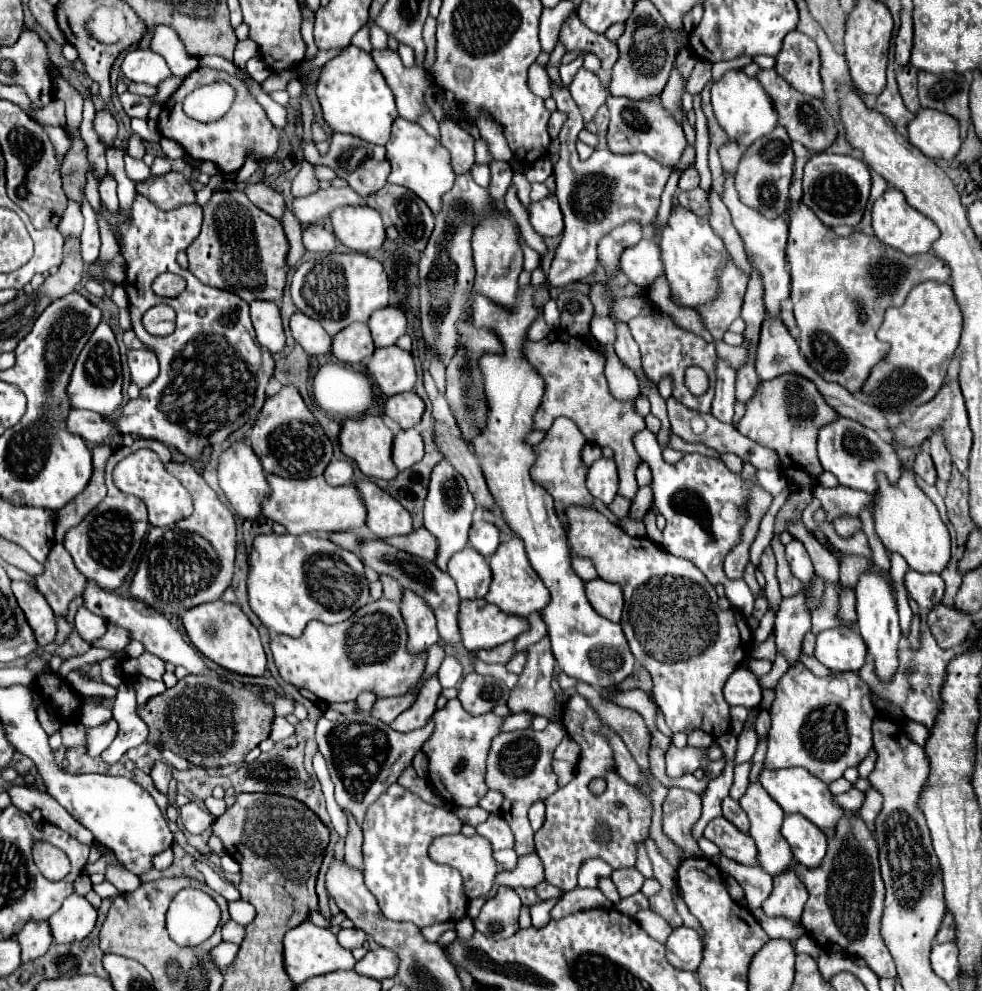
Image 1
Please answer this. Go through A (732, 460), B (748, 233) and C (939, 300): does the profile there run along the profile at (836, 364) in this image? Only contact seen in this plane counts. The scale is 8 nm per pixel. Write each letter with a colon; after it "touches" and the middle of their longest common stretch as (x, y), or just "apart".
A: apart
B: touches (787, 259)
C: touches (882, 322)

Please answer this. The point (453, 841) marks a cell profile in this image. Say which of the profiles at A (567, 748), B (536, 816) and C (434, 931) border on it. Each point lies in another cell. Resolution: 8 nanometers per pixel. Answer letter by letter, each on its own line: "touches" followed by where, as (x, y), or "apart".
A: apart
B: apart
C: apart

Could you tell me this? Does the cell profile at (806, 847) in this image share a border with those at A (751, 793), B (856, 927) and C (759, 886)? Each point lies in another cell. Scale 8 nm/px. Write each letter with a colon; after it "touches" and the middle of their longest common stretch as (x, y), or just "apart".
A: touches (786, 841)
B: touches (822, 860)
C: apart

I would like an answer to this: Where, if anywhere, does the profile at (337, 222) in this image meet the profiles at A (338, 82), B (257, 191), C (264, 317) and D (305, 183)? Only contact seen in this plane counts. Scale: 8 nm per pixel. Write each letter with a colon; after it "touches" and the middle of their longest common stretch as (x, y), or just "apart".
A: apart
B: apart
C: apart
D: apart

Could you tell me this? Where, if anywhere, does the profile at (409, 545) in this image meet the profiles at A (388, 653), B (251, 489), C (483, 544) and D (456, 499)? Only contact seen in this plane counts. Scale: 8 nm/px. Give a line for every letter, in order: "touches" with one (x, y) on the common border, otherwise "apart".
A: apart
B: apart
C: apart
D: touches (435, 538)

